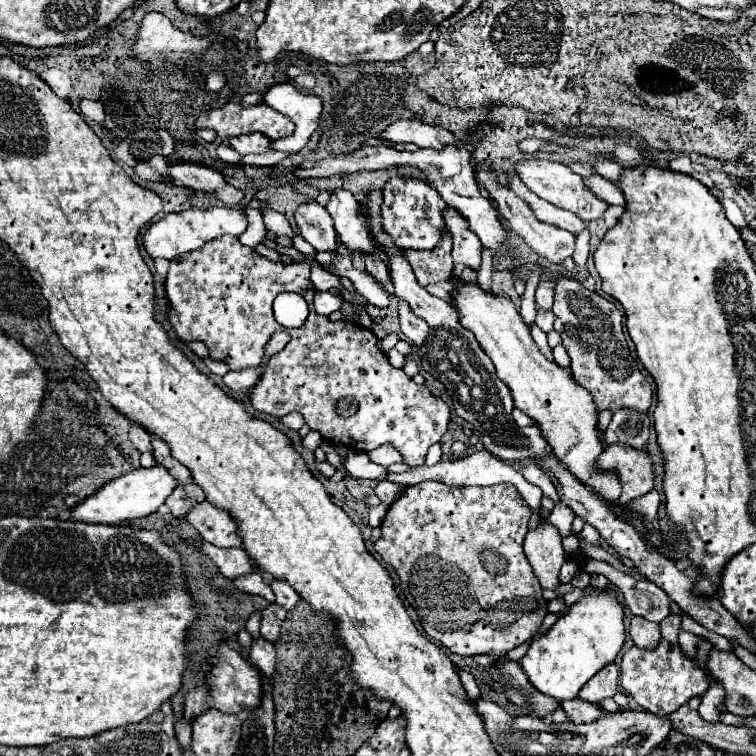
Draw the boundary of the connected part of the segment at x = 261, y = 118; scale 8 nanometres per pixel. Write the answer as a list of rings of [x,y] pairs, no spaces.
[[[239,99],[229,101],[221,109],[201,113],[195,121],[197,129],[211,127],[221,139],[261,133],[269,139],[283,139],[293,133],[293,121],[265,103],[243,107]]]

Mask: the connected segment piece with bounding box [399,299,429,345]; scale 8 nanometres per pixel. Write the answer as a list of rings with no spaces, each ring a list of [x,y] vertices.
[[[401,299],[399,301],[399,323],[401,323],[401,333],[413,343],[421,345],[429,333],[429,325],[423,319],[417,319],[413,311],[409,311],[409,305]]]

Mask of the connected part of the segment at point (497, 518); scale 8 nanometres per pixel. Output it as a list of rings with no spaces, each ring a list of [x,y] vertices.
[[[423,481],[411,487],[405,487],[399,495],[397,501],[393,501],[387,509],[387,515],[383,517],[381,523],[381,537],[375,543],[375,551],[383,557],[385,563],[389,563],[395,573],[399,575],[399,587],[409,605],[417,611],[419,621],[425,629],[425,633],[433,639],[439,641],[443,647],[447,647],[451,653],[457,653],[461,657],[475,657],[475,655],[503,655],[511,651],[513,647],[531,641],[535,633],[541,627],[543,617],[547,615],[547,601],[543,599],[543,589],[537,583],[537,577],[529,569],[529,561],[525,559],[523,553],[523,539],[529,527],[531,519],[531,509],[523,501],[523,497],[517,493],[513,485],[491,485],[491,487],[455,487],[455,485],[445,485],[441,481]]]

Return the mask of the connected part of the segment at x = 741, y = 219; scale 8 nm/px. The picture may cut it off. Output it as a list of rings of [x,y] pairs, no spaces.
[[[716,187],[711,188],[711,192],[723,205],[727,218],[735,227],[750,227],[752,229],[752,227],[746,221],[743,212],[733,200],[724,198],[721,191]]]

